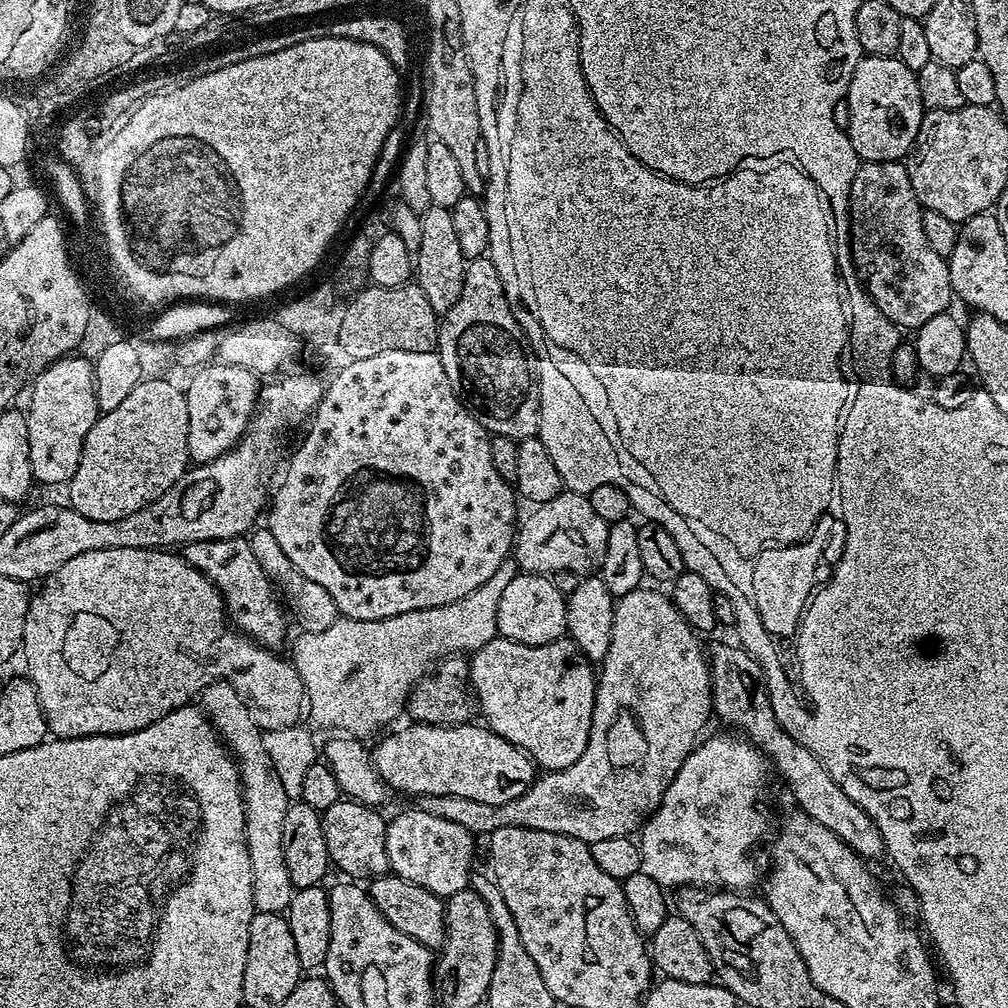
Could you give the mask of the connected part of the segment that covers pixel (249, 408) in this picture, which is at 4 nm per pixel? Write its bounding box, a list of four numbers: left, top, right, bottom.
[184,362,262,465]

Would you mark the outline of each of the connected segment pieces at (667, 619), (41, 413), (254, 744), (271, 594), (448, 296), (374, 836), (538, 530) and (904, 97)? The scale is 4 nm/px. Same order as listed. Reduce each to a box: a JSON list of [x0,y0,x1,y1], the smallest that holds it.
[[418,586,713,846],[26,354,98,486],[198,681,294,913],[182,536,290,649],[414,203,466,314],[322,798,389,882],[514,490,609,578],[846,55,925,161]]

